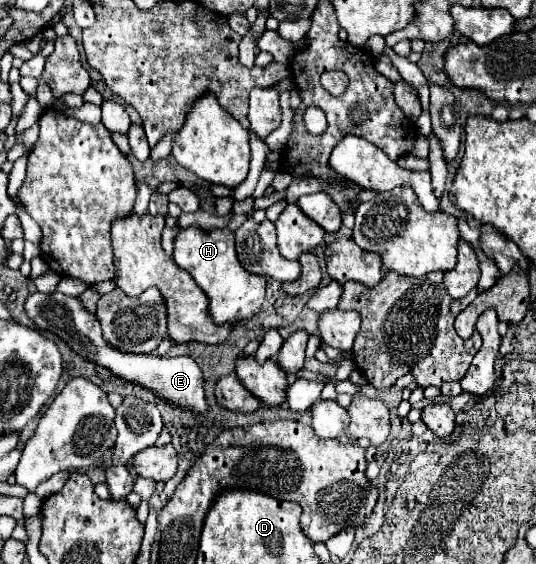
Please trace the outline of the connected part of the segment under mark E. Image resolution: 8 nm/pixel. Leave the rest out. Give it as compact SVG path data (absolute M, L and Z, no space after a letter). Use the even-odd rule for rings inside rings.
M33 292L25 302L25 310L27 310L29 318L41 330L49 330L49 332L57 334L79 356L107 368L117 378L121 378L125 382L131 382L131 384L139 384L141 388L145 388L149 392L153 392L155 396L167 400L169 404L173 404L179 410L193 412L193 414L207 414L209 412L209 404L207 404L207 396L205 396L205 388L203 388L203 382L205 382L203 372L201 372L201 368L197 366L197 362L191 356L167 358L167 356L159 356L159 354L119 352L117 348L107 344L107 340L103 338L99 318L95 314L91 314L81 304L79 298L65 296L61 292L53 292L53 294Z

